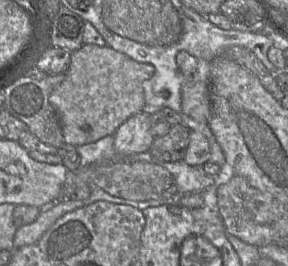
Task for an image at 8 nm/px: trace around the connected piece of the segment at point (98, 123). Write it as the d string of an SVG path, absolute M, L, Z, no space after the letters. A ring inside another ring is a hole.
M83 44L71 52L63 81L49 95L64 142L74 146L96 142L113 135L131 116L147 110L143 82L153 74L151 64L137 62L107 45Z

